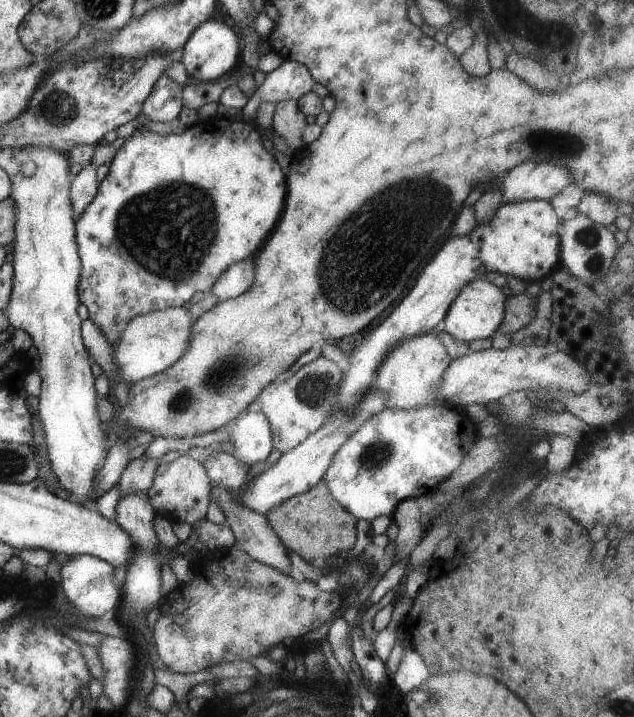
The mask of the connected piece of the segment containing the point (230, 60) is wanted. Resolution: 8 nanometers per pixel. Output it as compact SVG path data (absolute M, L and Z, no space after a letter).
M209 18L192 31L183 46L181 61L192 81L213 81L241 65L241 51L240 34L223 21Z

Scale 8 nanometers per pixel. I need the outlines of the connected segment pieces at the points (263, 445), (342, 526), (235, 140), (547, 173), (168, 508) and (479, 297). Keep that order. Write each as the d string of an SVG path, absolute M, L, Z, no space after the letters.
M258 408L242 412L233 429L228 427L226 439L235 446L233 455L254 469L261 467L274 448L269 420Z
M324 479L305 493L281 502L266 515L282 544L310 564L322 565L330 557L349 553L357 541L358 519L335 501Z
M216 116L212 119L199 120L187 126L182 134L136 130L132 136L125 139L111 161L108 175L99 184L96 196L77 216L75 224L81 258L79 301L88 308L88 319L98 326L113 348L133 318L152 311L182 307L186 302L190 302L190 298L196 292L210 293L214 283L231 264L257 254L279 223L285 207L287 176L282 169L276 158L264 146L258 126L244 118L232 120L225 116Z
M526 161L524 164L515 166L499 182L503 192L503 202L529 201L534 199L552 200L554 196L560 194L566 185L573 182L570 169L566 165L558 163Z
M182 453L172 462L159 462L156 470L152 486L146 493L157 514L170 522L182 520L191 525L204 519L210 506L213 487L205 466L190 455Z
M479 276L463 287L460 294L451 302L444 318L444 330L455 339L467 343L490 338L499 330L505 317L506 299L502 287L494 285L485 276Z

